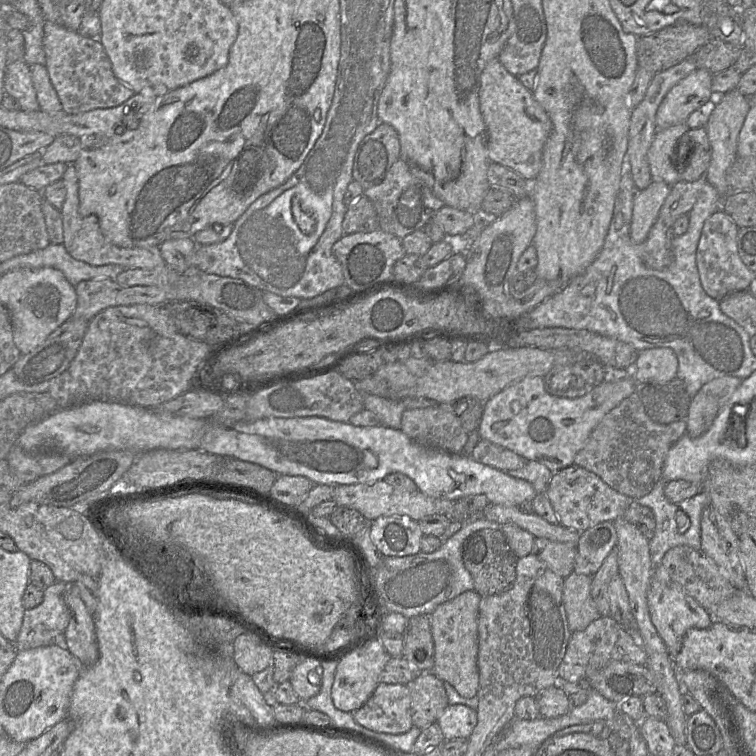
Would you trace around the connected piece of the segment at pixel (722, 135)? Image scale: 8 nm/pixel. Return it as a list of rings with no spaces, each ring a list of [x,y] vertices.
[[[737,89],[731,90],[724,95],[718,96],[715,108],[705,125],[711,145],[711,160],[705,178],[710,185],[716,188],[723,198],[731,192],[726,180],[726,174],[730,166],[738,157],[737,144],[739,132],[743,126],[750,106],[749,97],[741,94]]]

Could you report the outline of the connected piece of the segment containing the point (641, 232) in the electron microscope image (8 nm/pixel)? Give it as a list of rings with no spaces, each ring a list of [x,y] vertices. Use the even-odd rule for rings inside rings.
[[[653,180],[644,190],[638,190],[633,200],[633,213],[630,238],[633,243],[641,244],[658,220],[660,209],[671,191],[670,185]]]

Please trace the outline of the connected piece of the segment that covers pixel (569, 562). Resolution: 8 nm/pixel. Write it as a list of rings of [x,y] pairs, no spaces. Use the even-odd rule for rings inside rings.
[[[535,538],[531,553],[564,579],[573,573],[576,549],[571,544]]]

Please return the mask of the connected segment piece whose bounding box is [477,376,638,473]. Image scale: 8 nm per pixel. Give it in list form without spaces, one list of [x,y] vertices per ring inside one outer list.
[[[526,377],[484,402],[477,430],[481,439],[507,448],[527,461],[540,462],[554,473],[574,465],[576,454],[593,430],[612,409],[634,394],[637,386],[633,377],[612,379],[582,397],[569,399],[550,395],[544,377]]]

